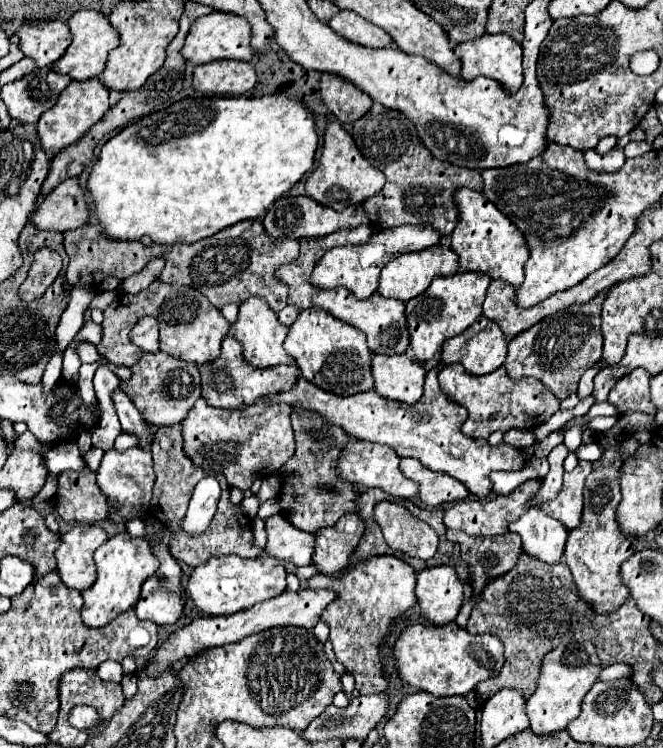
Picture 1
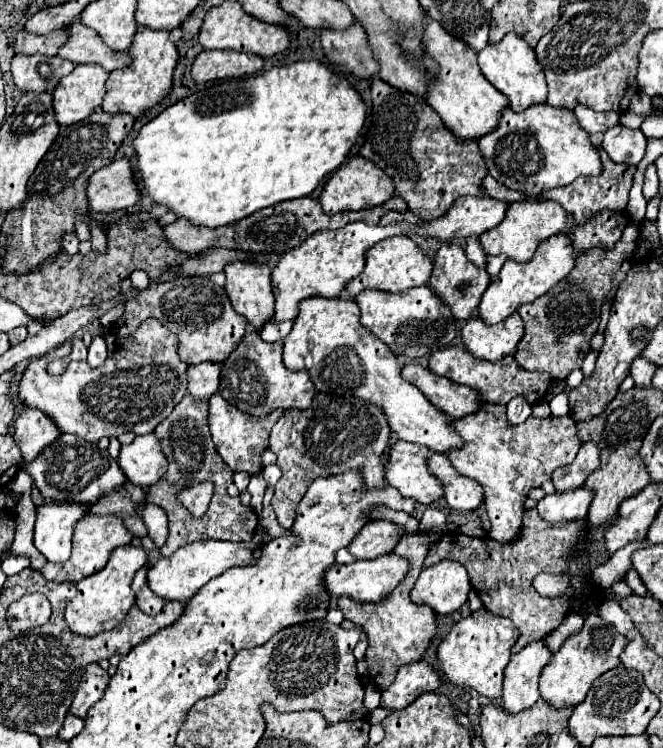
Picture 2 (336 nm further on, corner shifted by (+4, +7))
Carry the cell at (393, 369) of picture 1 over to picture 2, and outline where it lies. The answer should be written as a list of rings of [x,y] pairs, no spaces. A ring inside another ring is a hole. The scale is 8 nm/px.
[[[405,364],[401,368],[401,374],[407,382],[417,386],[435,408],[449,414],[451,418],[463,418],[479,410],[481,398],[477,390],[469,386],[461,386],[457,382],[451,382],[449,378],[435,376],[421,364]]]

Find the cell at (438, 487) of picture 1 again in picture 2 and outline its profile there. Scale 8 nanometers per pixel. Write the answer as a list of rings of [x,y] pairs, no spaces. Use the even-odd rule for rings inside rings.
[[[433,454],[427,460],[427,470],[437,476],[445,490],[445,500],[455,510],[477,510],[483,502],[483,488],[477,480],[461,476],[445,454]]]

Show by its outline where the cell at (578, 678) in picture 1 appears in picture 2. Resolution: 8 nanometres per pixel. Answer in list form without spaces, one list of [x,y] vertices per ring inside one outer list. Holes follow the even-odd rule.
[[[589,614],[585,618],[583,630],[569,636],[559,648],[559,652],[543,668],[541,678],[539,678],[541,698],[547,700],[555,708],[573,708],[581,704],[593,680],[619,664],[619,654],[625,648],[625,644],[627,640],[619,632],[615,632],[615,628],[611,628],[597,614]]]

